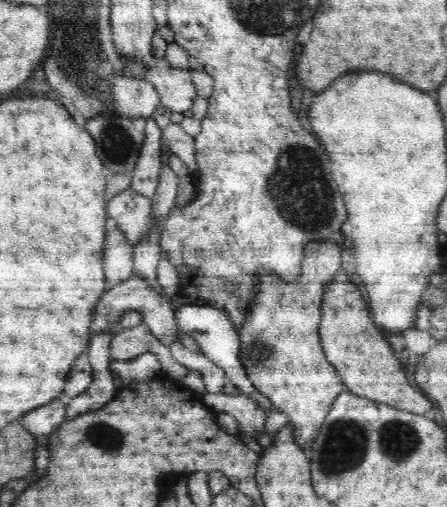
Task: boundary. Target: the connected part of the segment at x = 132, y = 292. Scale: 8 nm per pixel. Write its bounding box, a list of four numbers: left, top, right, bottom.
[91,275,179,347]

